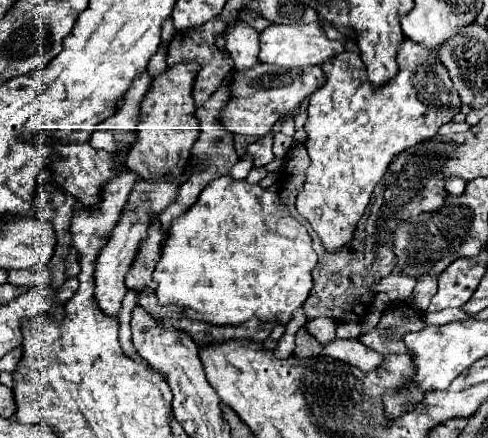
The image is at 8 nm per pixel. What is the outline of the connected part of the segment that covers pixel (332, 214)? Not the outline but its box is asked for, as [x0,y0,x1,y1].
[296,40,460,252]

